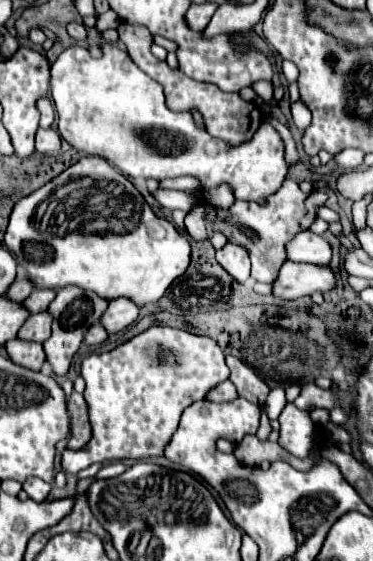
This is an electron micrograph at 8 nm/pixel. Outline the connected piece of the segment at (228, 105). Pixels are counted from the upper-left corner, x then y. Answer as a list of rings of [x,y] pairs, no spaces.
[[[121,23],[117,27],[117,31],[119,31],[121,45],[125,45],[129,57],[149,77],[153,77],[157,83],[163,85],[169,109],[175,109],[175,111],[189,111],[193,107],[199,109],[203,113],[203,121],[205,121],[205,127],[209,129],[209,133],[213,133],[213,137],[221,137],[223,141],[229,141],[231,145],[239,145],[241,141],[247,141],[259,129],[259,125],[263,121],[263,113],[255,103],[245,101],[239,93],[225,93],[225,91],[217,89],[217,85],[193,81],[193,79],[185,77],[179,69],[171,69],[165,61],[159,61],[157,57],[153,57],[149,51],[151,49],[151,33],[145,27]]]

